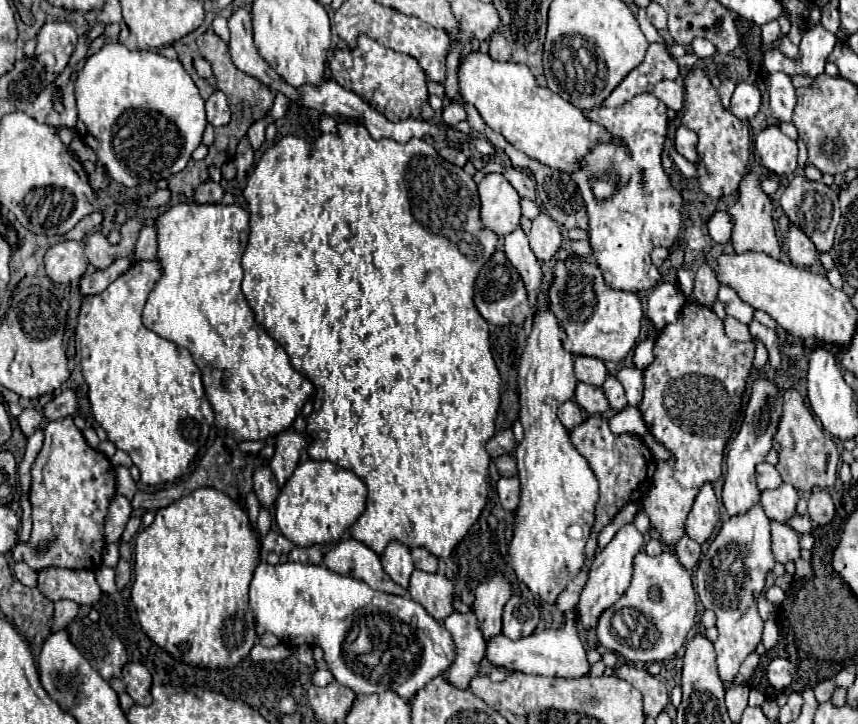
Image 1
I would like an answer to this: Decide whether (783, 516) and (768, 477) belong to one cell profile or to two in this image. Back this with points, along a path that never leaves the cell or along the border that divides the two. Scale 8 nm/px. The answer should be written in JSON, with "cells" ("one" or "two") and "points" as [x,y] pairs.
{"cells":"two","points":[[761,491],[763,491],[764,489],[778,488],[783,483]]}

